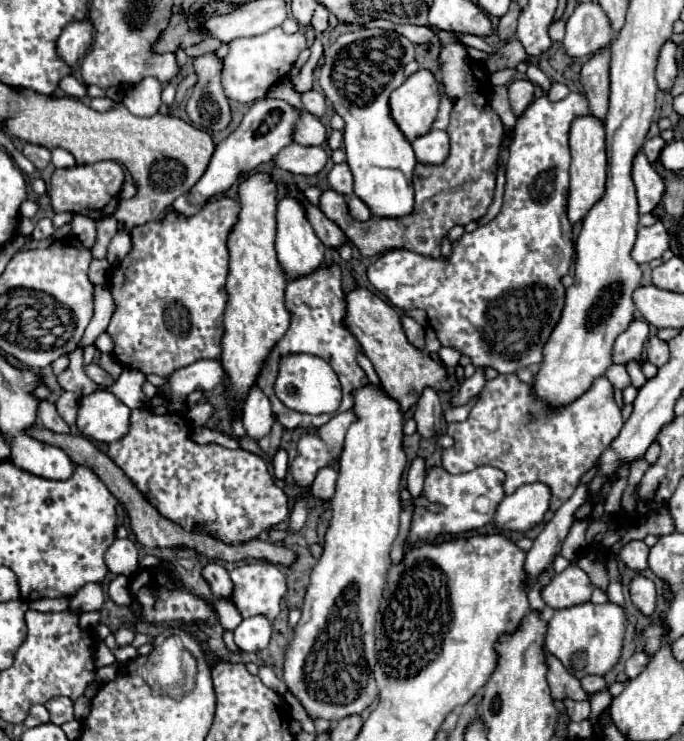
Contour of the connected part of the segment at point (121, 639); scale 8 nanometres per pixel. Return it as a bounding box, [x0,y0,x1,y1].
[114,625,134,645]

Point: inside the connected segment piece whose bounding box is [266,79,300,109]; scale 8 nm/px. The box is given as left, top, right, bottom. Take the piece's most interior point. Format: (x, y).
(284, 90)

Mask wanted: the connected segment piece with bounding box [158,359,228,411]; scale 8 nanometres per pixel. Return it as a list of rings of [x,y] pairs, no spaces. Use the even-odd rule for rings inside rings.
[[[202,359],[172,373],[172,377],[168,377],[168,385],[160,387],[158,393],[166,401],[170,401],[172,397],[170,411],[182,411],[186,395],[190,395],[196,389],[210,391],[220,383],[224,383],[226,377],[228,375],[220,359]]]

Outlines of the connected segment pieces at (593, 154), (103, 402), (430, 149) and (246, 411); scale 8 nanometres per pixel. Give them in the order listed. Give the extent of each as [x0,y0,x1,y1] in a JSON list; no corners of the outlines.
[[568,115,606,225],[76,389,130,443],[412,131,448,165],[242,385,272,439]]

